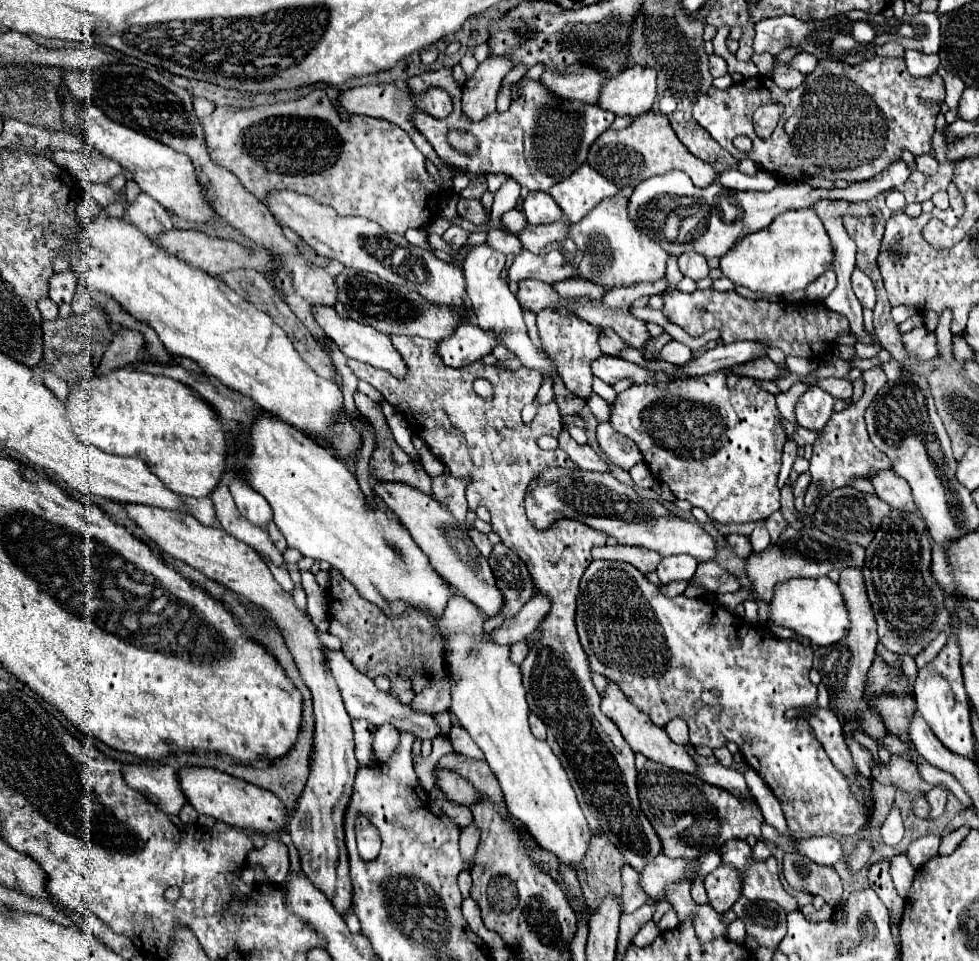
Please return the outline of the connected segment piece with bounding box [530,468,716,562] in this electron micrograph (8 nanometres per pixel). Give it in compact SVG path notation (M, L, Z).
M548 468L544 478L532 482L530 494L542 510L542 514L530 514L530 524L538 530L548 530L554 522L568 518L584 522L590 528L616 538L616 542L622 546L644 546L648 550L660 552L662 556L690 554L698 562L706 562L716 554L712 536L704 532L698 524L690 524L678 518L656 500L640 498L630 486L620 484L608 472Z

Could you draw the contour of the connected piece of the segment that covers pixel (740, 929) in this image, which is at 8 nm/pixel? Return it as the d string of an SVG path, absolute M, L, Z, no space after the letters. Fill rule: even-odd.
M734 920L730 926L728 926L728 934L726 934L728 940L732 942L738 942L738 944L744 944L746 940L746 932L744 932L744 924L740 920Z

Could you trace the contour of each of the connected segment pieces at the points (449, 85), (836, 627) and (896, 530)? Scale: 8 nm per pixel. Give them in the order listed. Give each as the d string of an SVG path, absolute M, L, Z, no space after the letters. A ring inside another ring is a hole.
M440 68L434 72L424 72L420 76L412 76L408 80L408 90L414 96L424 94L430 88L442 88L450 94L454 110L446 118L434 118L426 112L414 112L412 122L418 132L426 136L426 140L432 144L436 154L462 170L468 170L478 176L488 174L506 174L514 178L520 186L528 190L542 190L546 192L556 182L568 178L572 172L576 172L584 162L588 148L592 142L608 130L612 124L612 114L606 110L600 110L596 104L582 104L582 102L564 102L560 98L554 98L548 94L548 90L540 84L540 80L532 82L528 80L520 88L520 98L510 104L510 110L504 114L490 114L488 118L480 122L468 122L462 112L458 112L458 102L462 88L452 80L452 68ZM452 130L464 130L470 132L476 138L476 150L474 152L460 152L452 148L448 142L448 132Z
M792 578L774 586L774 596L770 600L770 622L788 628L804 638L810 638L816 646L836 644L848 634L848 612L842 602L842 594L830 578Z
M892 510L890 516L884 520L884 526L880 526L880 530L876 532L872 546L868 546L866 550L866 562L862 572L868 588L868 598L878 622L878 636L880 636L880 642L896 654L916 656L928 642L932 642L948 626L950 612L944 608L946 594L936 586L936 582L932 582L932 576L928 570L930 546L932 546L932 540L924 530L924 522L916 518L916 514L896 514L896 510Z

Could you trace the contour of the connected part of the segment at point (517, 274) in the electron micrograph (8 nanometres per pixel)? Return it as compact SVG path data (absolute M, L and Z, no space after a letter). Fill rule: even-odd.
M522 250L520 256L516 256L514 264L510 266L510 280L522 282L522 280L538 280L538 282L554 282L554 280L566 280L568 274L572 274L576 266L566 266L564 258L558 250L550 250L544 258Z

